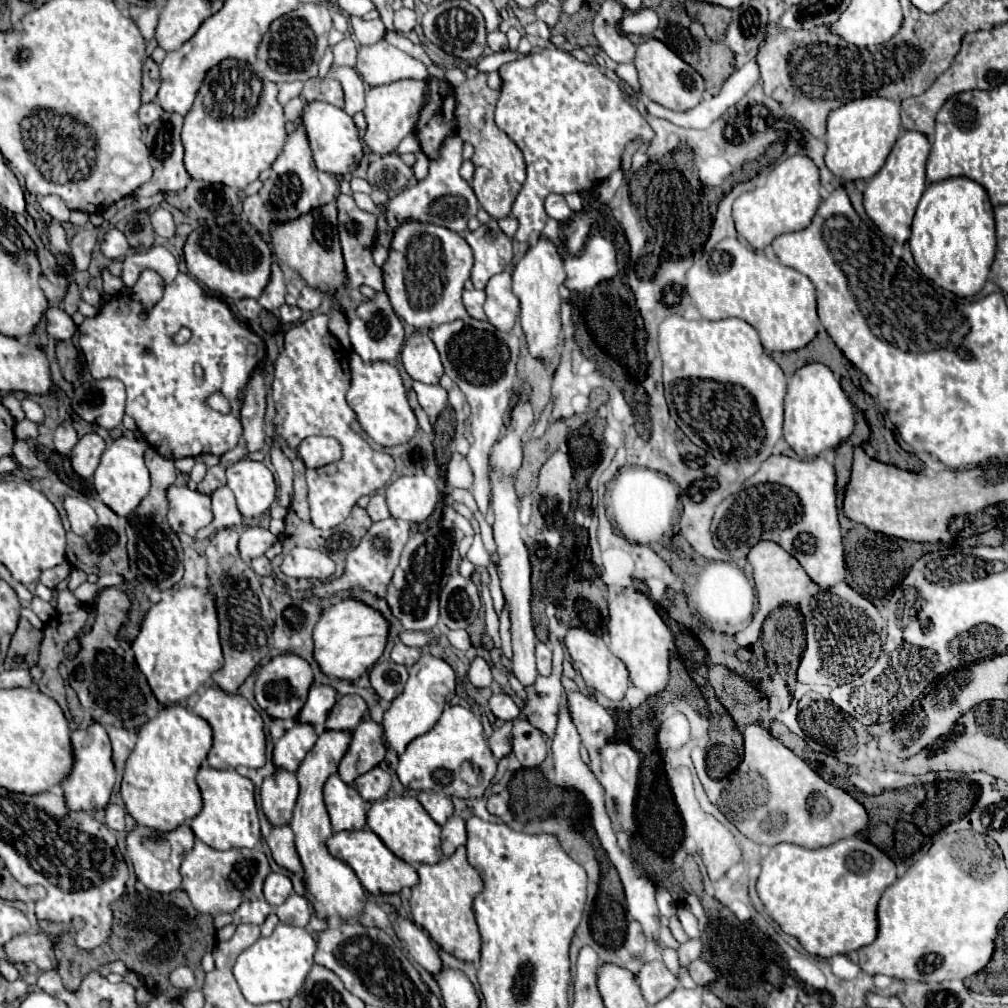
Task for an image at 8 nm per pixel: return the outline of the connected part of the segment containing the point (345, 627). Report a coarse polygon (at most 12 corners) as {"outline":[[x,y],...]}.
{"outline":[[353,597],[313,629],[323,673],[355,681],[383,655],[389,621]]}

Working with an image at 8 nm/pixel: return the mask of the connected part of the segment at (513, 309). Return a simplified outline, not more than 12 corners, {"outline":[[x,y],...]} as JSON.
{"outline":[[511,273],[487,283],[485,315],[499,331],[511,331],[519,299]]}

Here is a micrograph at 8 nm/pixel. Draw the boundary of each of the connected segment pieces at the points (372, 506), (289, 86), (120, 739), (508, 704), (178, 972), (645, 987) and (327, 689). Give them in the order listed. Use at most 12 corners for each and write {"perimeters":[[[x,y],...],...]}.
{"perimeters":[[[383,493],[371,495],[367,513],[373,521],[387,519],[389,509]],[[301,81],[283,83],[279,89],[281,103],[297,97]],[[109,725],[115,769],[123,771],[135,737],[127,729]],[[507,693],[491,695],[489,709],[497,719],[513,721],[521,709]],[[177,967],[171,973],[171,985],[177,989],[193,987],[193,971]],[[661,959],[637,973],[649,1005],[667,997],[679,983]],[[313,685],[299,711],[301,723],[323,731],[335,701],[331,685]]]}

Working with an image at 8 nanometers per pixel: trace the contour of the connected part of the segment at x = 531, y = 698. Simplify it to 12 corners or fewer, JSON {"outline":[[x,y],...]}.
{"outline":[[551,637],[553,669],[527,687],[527,717],[549,739],[563,699],[563,647]]}

